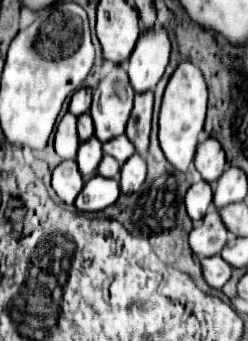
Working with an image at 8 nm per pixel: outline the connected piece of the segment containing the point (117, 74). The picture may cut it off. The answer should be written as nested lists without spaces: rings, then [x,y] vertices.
[[[115,65],[99,83],[97,89],[93,89],[93,105],[91,105],[91,117],[95,123],[95,135],[99,141],[109,141],[121,133],[125,133],[127,119],[131,115],[133,107],[133,89],[129,85],[129,77],[123,65]]]

